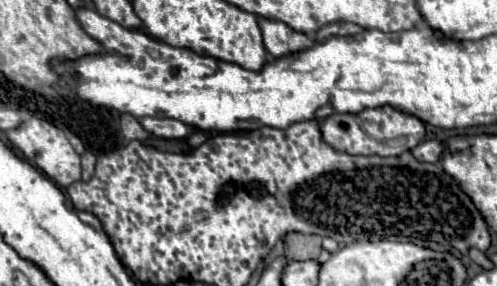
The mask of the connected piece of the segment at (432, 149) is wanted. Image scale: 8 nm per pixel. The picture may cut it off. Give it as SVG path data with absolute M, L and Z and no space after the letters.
M422 141L412 149L412 155L426 163L436 163L440 159L440 153L444 151L444 145L440 141Z

